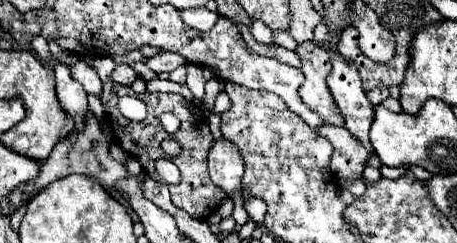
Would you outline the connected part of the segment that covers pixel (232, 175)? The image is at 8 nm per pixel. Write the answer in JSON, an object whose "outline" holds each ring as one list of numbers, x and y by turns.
{"outline":[[220,137,218,141,212,143,208,151,208,169,210,169,210,179,218,187,222,187,226,195,240,191,244,161,240,149,232,141]]}

